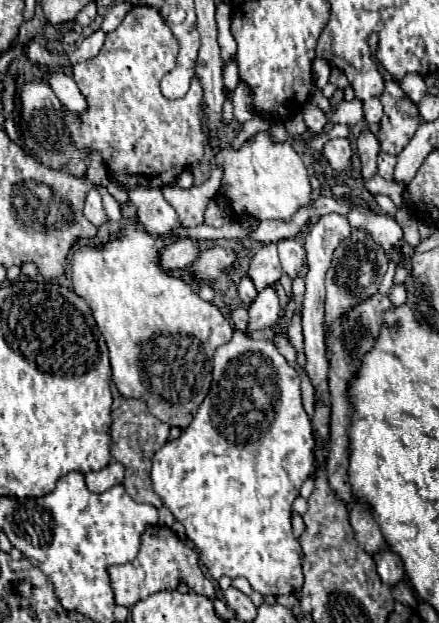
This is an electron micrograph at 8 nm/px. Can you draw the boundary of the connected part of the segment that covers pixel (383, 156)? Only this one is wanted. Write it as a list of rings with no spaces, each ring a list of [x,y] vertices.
[[[379,153],[379,161],[377,161],[377,165],[379,165],[379,169],[377,169],[377,173],[383,177],[383,179],[387,179],[387,181],[393,181],[393,171],[395,171],[395,163],[397,163],[397,157],[393,157],[393,155],[387,155],[387,153]]]

